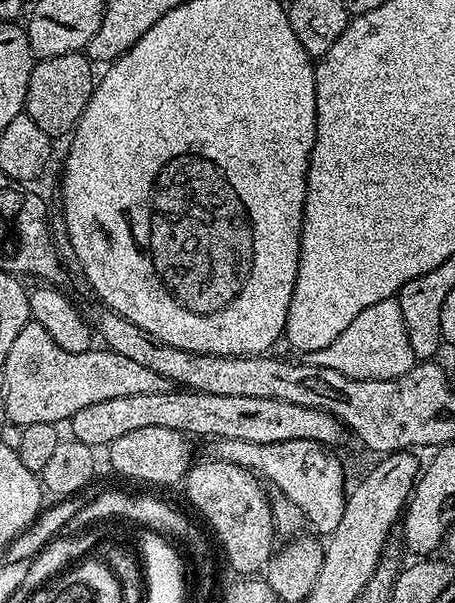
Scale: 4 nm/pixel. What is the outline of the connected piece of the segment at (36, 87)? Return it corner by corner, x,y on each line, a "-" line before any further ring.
66,52
56,56
42,57
32,67
29,74
25,115
33,118
33,122
37,122
37,126
41,126
41,130
45,130
45,134
49,137
58,138
58,136
63,135
63,137
66,137
74,132
75,123
81,118
81,114
85,110
85,106
89,102
97,83
96,73
91,73
91,68
93,68
92,61
88,60
83,52

